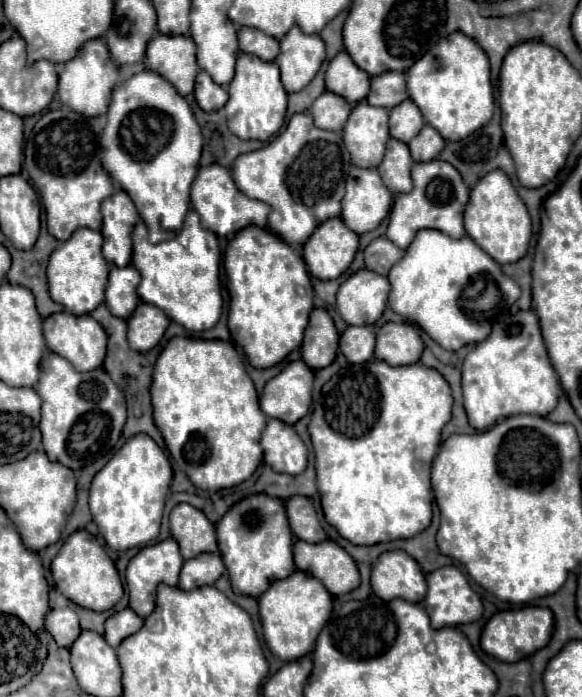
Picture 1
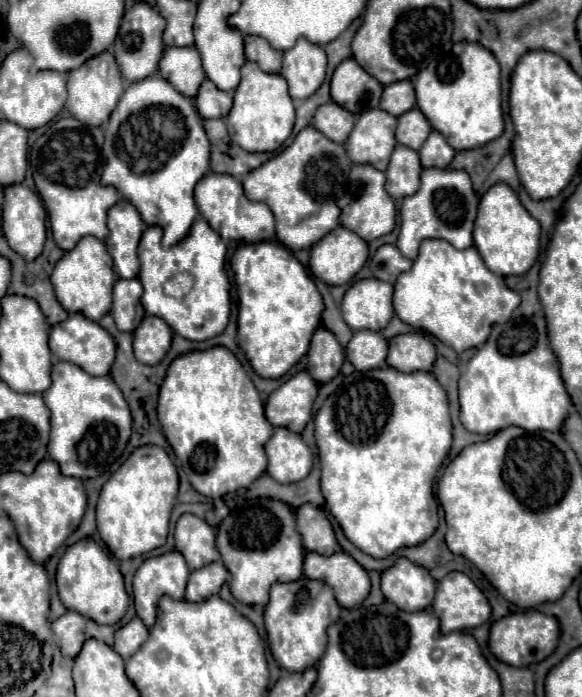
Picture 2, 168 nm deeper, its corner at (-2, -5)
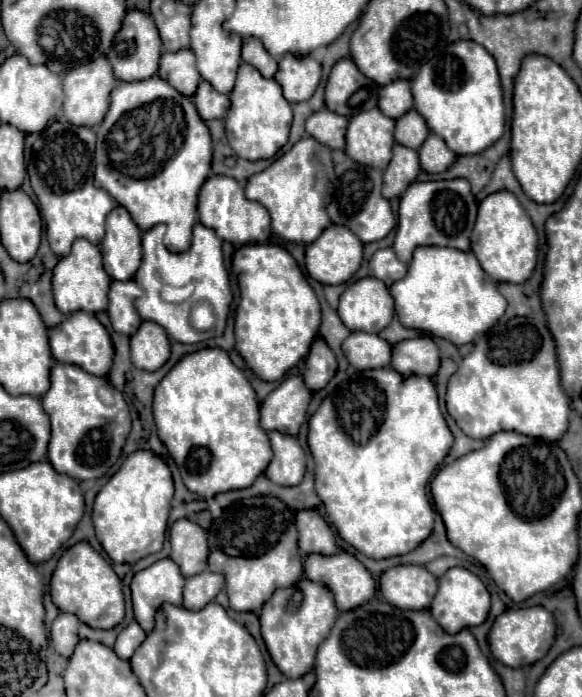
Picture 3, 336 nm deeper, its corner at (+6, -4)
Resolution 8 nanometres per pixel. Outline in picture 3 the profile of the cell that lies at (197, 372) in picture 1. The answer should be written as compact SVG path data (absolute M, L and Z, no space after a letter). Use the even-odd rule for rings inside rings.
M202 348L186 354L170 368L154 392L154 422L160 440L166 444L180 470L184 486L202 498L212 498L236 488L248 488L266 470L272 458L268 432L260 426L256 392L222 348Z

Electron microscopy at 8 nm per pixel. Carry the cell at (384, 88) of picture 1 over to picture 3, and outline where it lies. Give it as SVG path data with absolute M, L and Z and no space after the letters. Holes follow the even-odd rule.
M396 80L380 88L378 108L388 114L388 118L400 118L400 114L412 108L412 92L408 80Z

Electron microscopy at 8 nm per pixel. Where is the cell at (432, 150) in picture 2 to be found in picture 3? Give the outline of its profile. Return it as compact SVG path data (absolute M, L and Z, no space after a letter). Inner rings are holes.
M430 134L424 144L418 148L420 154L420 166L426 172L444 172L452 162L454 162L454 154L452 150L448 150L448 146L444 146L444 140L436 134Z

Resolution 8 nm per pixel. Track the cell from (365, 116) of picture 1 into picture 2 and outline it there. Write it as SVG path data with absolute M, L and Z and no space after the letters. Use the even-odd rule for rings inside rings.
M382 109L366 111L356 119L356 127L346 141L346 151L352 163L370 163L380 171L386 171L390 155L396 147L396 123L398 119Z

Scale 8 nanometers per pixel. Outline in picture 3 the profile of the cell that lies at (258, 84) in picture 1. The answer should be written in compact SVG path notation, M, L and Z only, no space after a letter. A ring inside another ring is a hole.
M242 62L234 90L230 92L230 110L224 118L230 148L244 160L272 158L288 142L290 124L292 108L280 94L280 84L274 78L264 78L254 66Z

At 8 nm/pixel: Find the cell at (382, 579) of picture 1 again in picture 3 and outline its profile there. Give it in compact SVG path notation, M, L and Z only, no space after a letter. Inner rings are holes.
M400 564L380 576L380 592L384 600L402 610L424 610L436 594L436 576L424 566Z

